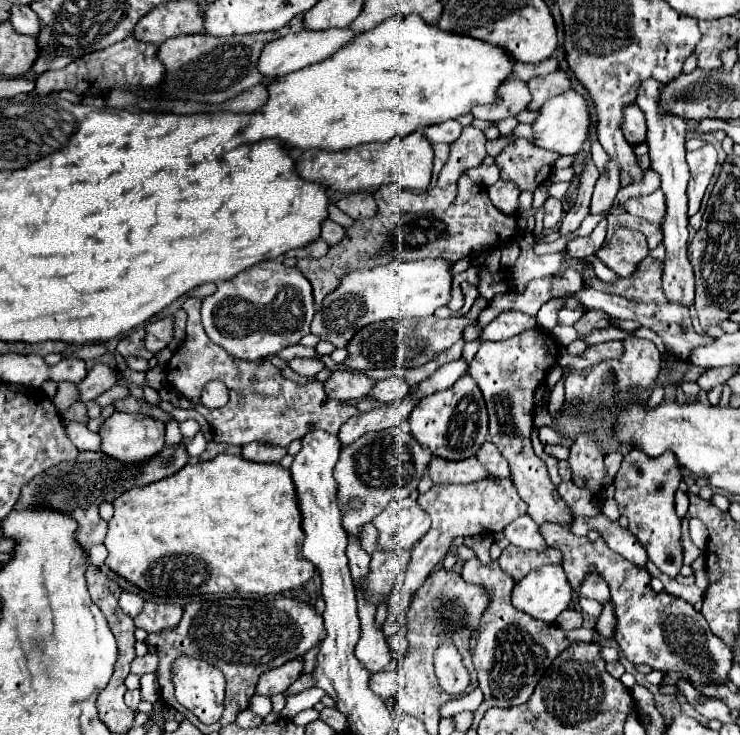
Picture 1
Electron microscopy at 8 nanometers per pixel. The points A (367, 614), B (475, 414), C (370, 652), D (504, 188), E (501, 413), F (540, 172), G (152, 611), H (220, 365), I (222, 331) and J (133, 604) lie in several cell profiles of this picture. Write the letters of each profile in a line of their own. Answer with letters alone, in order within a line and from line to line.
A C
B
D
E
F
G
H
I
J

